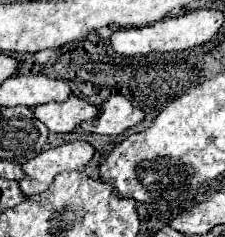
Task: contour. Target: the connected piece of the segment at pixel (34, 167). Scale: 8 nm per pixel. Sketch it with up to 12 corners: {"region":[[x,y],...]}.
{"region":[[74,141],[22,165],[24,195],[44,193],[58,173],[84,171],[94,147]]}

